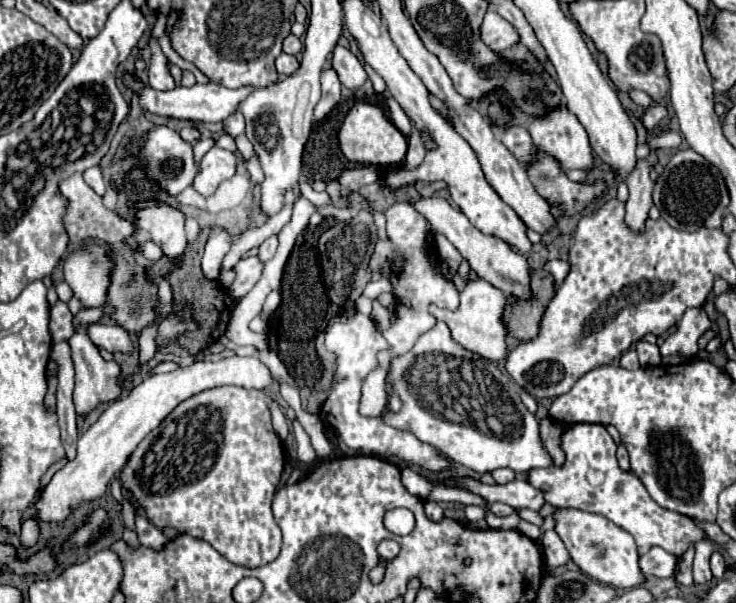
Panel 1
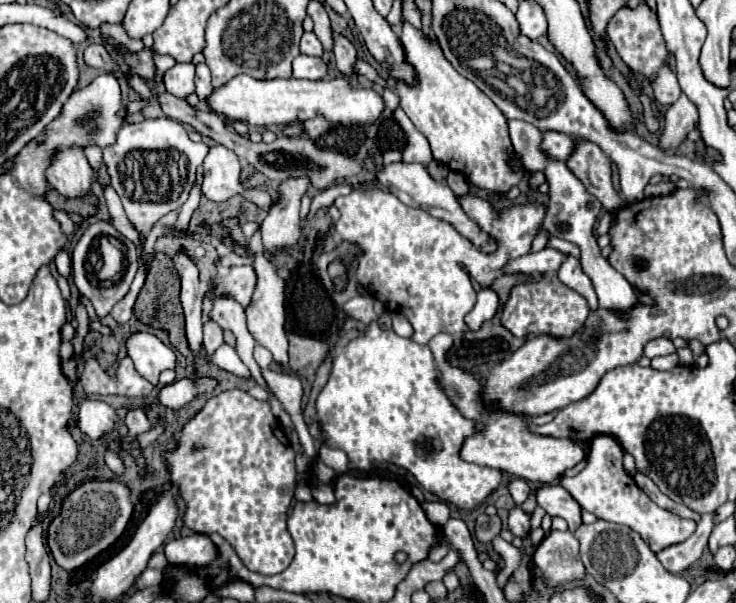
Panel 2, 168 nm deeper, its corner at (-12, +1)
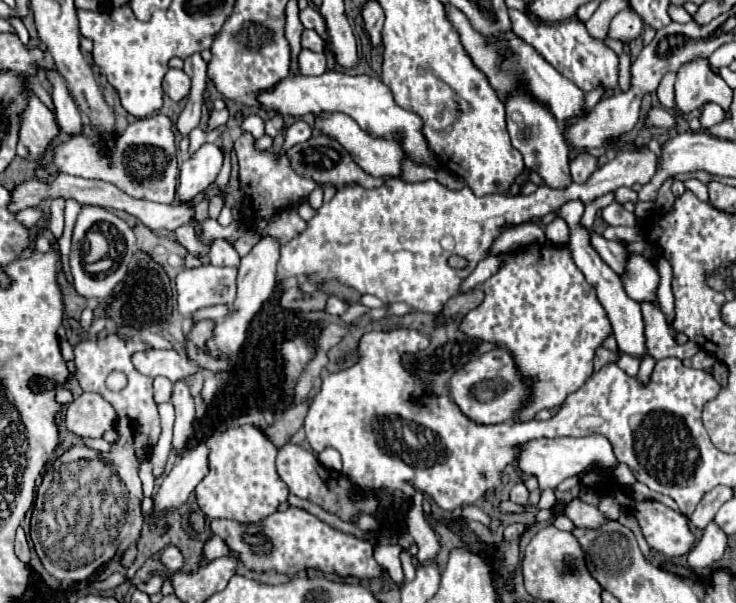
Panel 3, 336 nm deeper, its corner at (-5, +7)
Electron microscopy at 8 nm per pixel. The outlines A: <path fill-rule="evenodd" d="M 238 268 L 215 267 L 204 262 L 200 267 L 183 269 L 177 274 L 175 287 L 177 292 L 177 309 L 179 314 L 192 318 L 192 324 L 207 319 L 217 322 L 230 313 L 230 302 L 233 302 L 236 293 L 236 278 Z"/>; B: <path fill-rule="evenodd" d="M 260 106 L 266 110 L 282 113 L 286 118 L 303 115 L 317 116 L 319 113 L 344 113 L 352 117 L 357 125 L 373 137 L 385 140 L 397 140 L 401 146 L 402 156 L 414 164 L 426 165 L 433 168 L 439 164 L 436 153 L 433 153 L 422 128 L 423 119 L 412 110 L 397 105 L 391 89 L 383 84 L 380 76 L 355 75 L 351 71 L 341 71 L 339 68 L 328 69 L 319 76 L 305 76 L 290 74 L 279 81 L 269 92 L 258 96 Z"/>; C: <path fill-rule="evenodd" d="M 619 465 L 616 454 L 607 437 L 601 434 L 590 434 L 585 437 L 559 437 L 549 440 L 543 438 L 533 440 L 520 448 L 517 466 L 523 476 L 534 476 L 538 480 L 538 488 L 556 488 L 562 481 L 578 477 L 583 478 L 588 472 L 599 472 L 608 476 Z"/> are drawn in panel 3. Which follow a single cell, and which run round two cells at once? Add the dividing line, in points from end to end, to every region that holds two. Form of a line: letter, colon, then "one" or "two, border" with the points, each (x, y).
A: two, border (229, 306), (222, 303), (204, 306), (198, 308), (191, 316)
B: one
C: one

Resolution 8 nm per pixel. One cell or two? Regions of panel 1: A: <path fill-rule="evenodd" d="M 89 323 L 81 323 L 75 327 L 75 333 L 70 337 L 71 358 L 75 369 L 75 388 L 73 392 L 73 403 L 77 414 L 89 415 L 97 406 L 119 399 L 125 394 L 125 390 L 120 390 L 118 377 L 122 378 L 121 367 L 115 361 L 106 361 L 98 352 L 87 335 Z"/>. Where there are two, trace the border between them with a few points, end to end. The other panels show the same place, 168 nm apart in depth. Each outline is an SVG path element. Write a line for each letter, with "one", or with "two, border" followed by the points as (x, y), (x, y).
A: one

